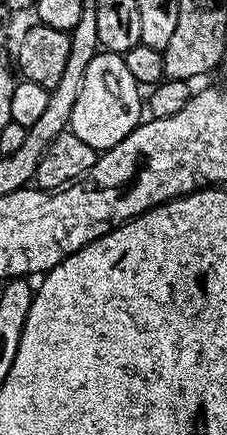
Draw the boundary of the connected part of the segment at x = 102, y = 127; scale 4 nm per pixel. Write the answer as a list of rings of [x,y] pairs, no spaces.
[[[100,52],[89,60],[89,68],[85,68],[85,78],[81,80],[81,90],[77,92],[77,102],[73,104],[73,116],[69,127],[89,148],[112,150],[129,132],[133,132],[145,118],[145,98],[141,87],[129,68],[125,68],[123,55]]]

